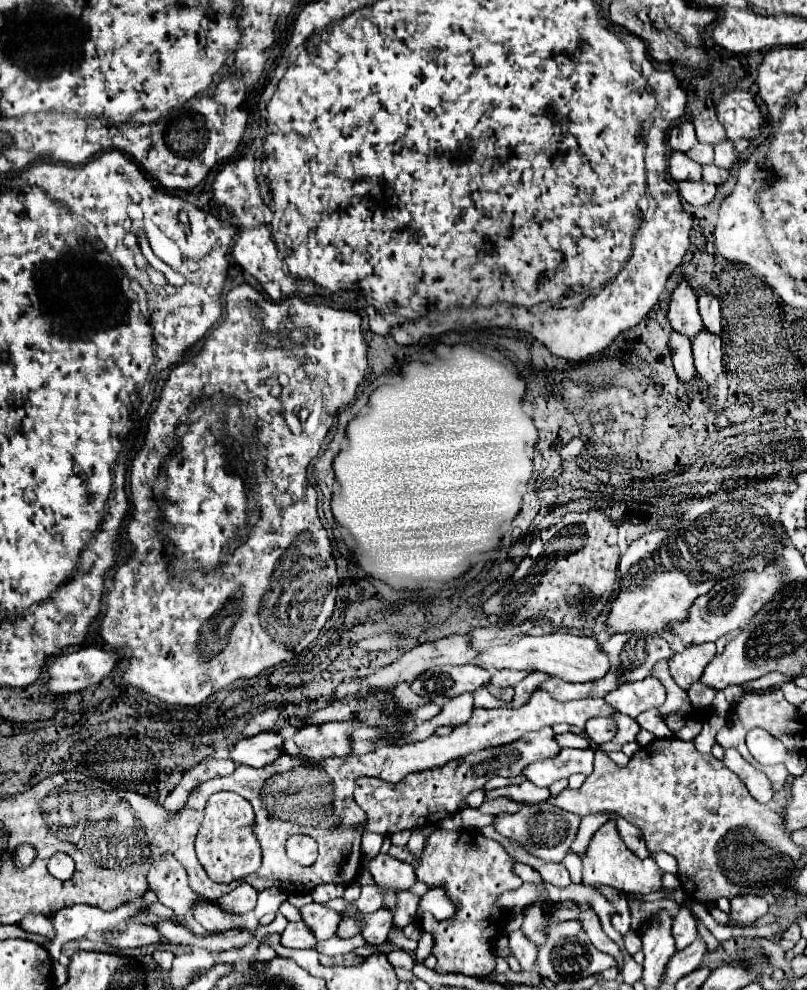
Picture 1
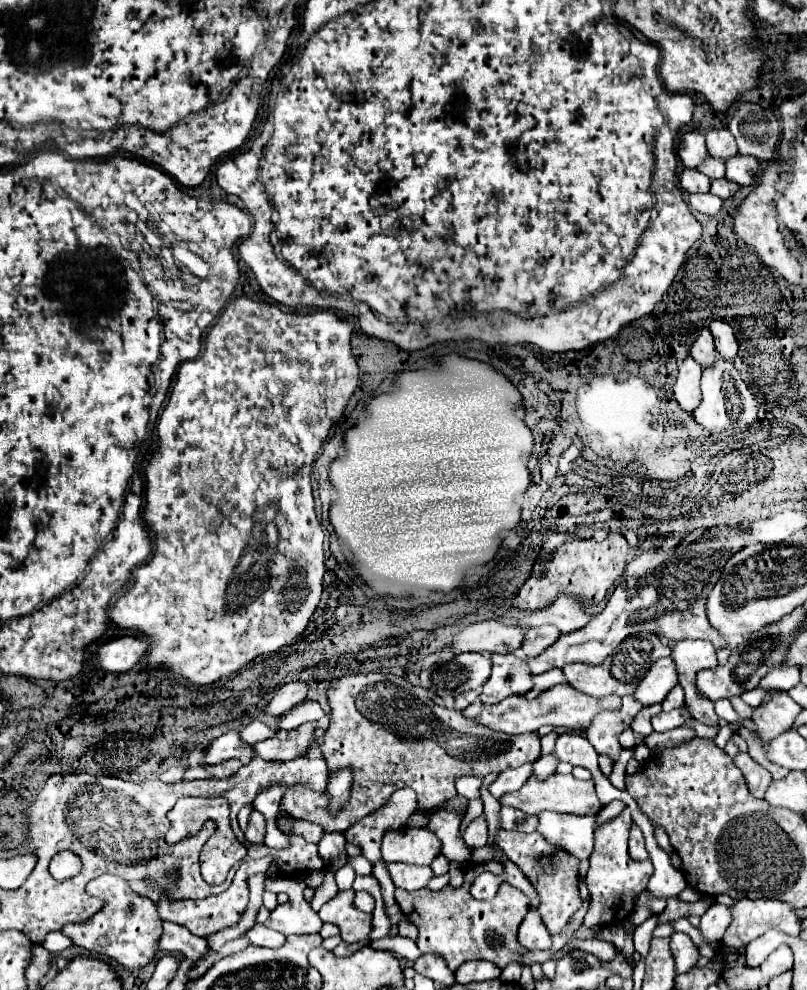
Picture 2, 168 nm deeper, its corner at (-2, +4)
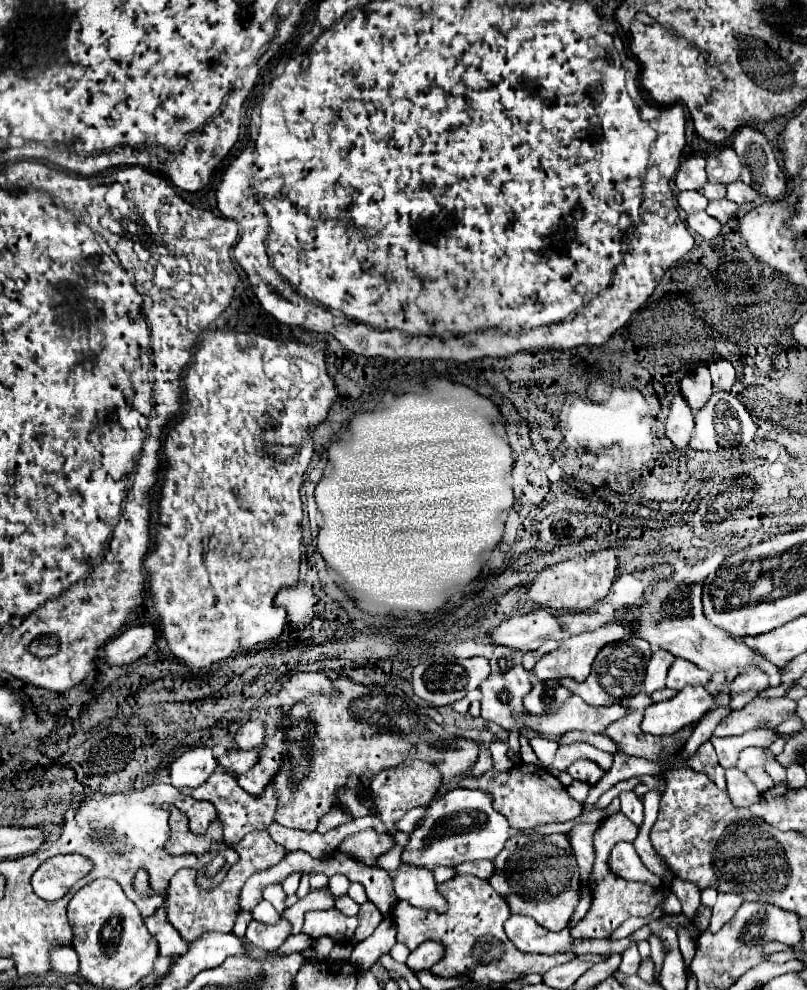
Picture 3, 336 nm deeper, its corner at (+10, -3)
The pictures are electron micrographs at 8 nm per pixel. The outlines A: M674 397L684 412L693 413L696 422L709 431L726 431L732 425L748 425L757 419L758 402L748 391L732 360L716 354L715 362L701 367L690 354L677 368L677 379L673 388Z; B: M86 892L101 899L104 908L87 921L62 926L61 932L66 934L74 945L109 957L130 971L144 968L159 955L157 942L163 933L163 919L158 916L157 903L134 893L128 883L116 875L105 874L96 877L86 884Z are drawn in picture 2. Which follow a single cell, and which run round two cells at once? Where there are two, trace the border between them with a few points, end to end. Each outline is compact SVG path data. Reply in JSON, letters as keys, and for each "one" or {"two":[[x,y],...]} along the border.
{"A":{"two":[[703,367],[700,374],[700,400],[693,409],[693,412]]},"B":"one"}

